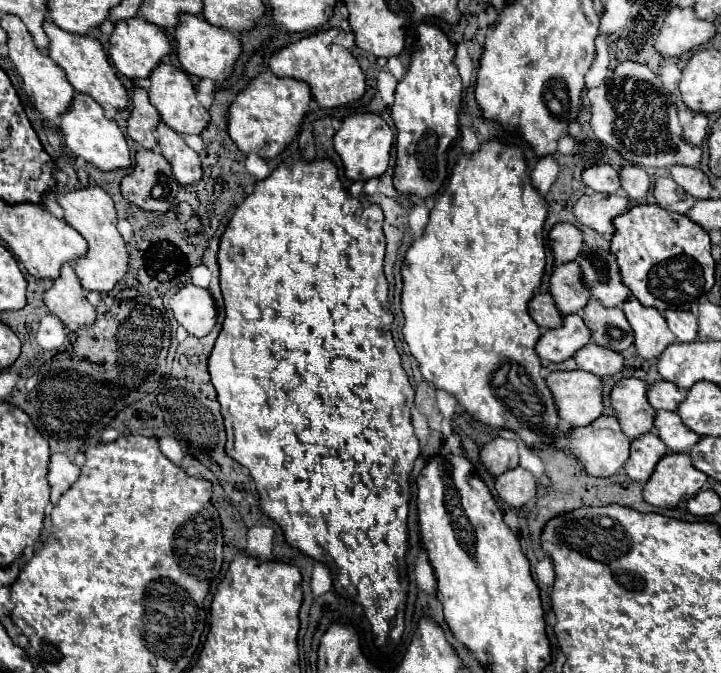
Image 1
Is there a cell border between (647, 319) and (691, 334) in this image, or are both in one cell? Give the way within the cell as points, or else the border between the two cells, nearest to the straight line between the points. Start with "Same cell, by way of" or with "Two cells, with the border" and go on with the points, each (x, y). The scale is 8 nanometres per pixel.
Two cells, with the border (663, 313), (663, 316), (665, 317), (665, 320), (667, 321), (667, 324), (669, 325), (671, 332), (675, 335), (676, 341)

